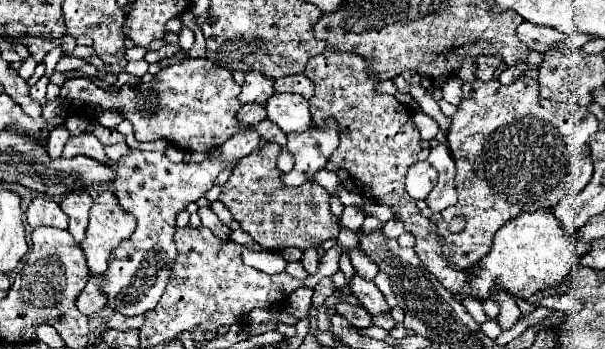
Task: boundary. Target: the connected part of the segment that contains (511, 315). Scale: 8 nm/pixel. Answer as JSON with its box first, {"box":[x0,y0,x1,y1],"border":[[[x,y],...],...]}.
{"box":[492,291,520,331],"border":[[[496,291],[492,299],[500,305],[500,315],[496,317],[500,329],[506,331],[506,329],[514,327],[516,321],[520,319],[520,309],[518,309],[518,305],[516,305],[516,299],[510,297],[510,295],[504,293],[504,291]]]}

